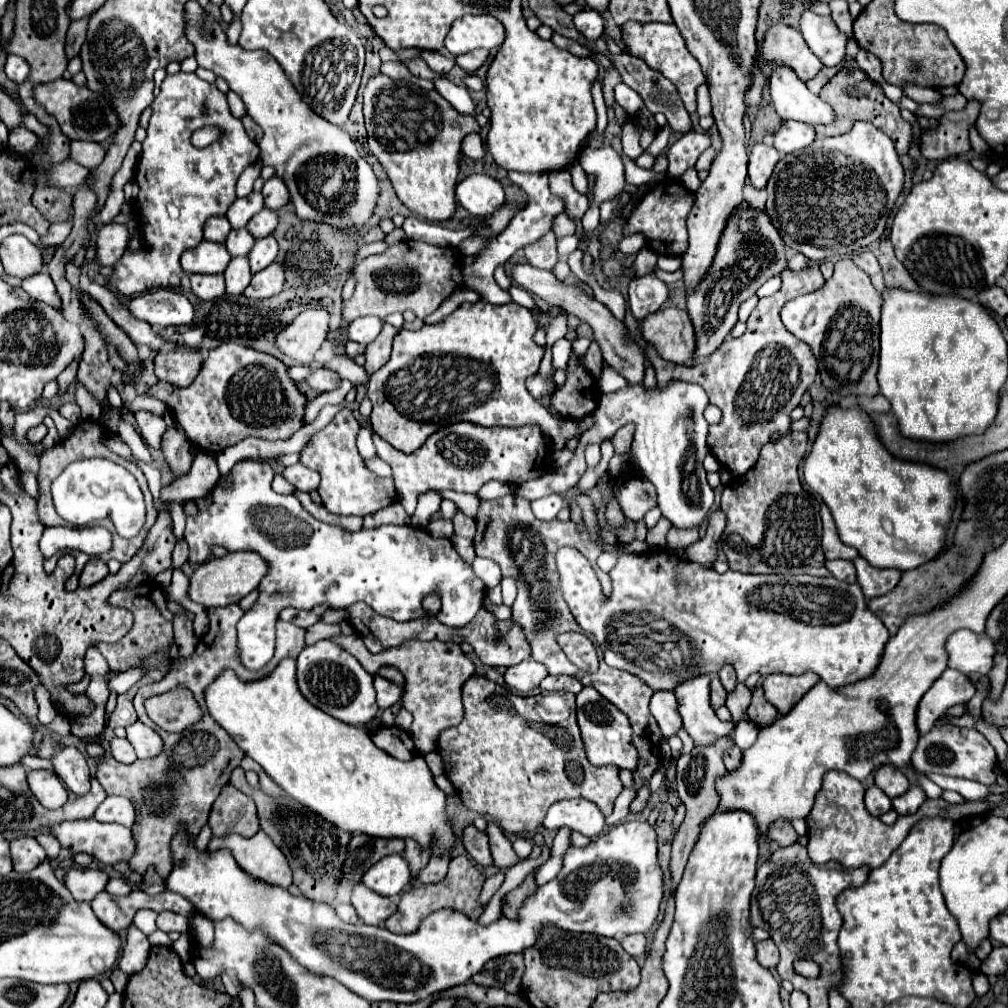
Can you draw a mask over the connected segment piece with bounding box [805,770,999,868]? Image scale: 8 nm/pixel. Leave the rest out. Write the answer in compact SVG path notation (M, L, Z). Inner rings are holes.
M831 770L825 774L823 778L823 786L817 792L815 804L811 814L805 818L807 820L807 850L809 850L809 858L815 864L825 864L827 860L837 860L847 868L859 868L861 864L867 864L869 868L877 868L881 866L891 852L903 842L903 838L907 836L909 828L913 824L917 824L923 818L947 818L947 820L961 820L967 816L977 816L977 814L985 814L991 806L999 806L997 802L965 802L965 804L949 804L945 800L925 800L925 804L919 808L919 812L911 814L911 816L899 816L895 824L887 826L883 824L879 818L873 818L863 804L863 794L865 788L861 782L857 782L853 776L849 776L847 772L839 772L839 770Z

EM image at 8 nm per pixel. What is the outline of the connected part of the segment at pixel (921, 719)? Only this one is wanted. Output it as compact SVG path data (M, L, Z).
M947 668L919 702L917 708L919 732L925 734L927 728L931 728L931 724L947 712L947 708L969 702L975 692L977 690L967 676L963 676L955 668Z

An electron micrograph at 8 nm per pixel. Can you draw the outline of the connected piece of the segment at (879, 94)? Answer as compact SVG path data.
M849 68L849 70L841 70L837 72L821 90L819 94L827 104L833 106L833 110L837 112L837 120L829 126L829 128L817 128L817 134L823 134L823 136L839 136L839 134L847 134L851 130L851 126L857 122L857 120L865 120L865 122L871 122L873 126L877 126L881 132L885 132L893 142L895 142L895 148L897 148L897 154L899 156L905 156L911 148L911 142L913 142L913 126L901 118L899 114L899 108L885 96L883 88L879 82L871 80L861 68Z

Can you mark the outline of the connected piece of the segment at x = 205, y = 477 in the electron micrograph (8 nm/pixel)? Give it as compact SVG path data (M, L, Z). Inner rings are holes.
M199 452L195 456L195 462L193 462L189 474L171 482L169 486L163 486L159 500L185 502L185 500L201 498L203 494L207 494L213 488L213 484L219 482L219 478L221 478L221 474L217 470L215 456Z

